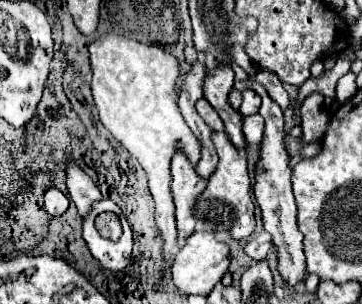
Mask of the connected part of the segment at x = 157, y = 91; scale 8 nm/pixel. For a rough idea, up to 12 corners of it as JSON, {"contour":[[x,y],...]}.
{"contour":[[114,33],[94,41],[102,125],[142,165],[166,255],[170,161],[200,143],[176,103],[180,63]]}

